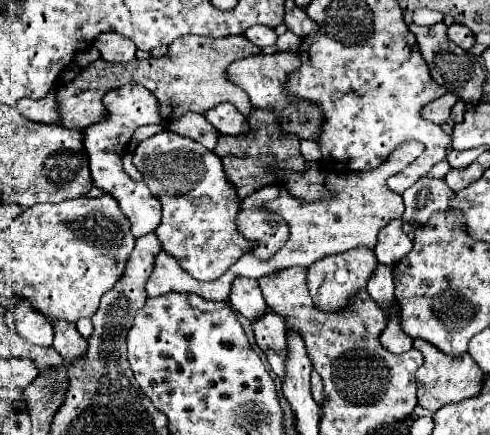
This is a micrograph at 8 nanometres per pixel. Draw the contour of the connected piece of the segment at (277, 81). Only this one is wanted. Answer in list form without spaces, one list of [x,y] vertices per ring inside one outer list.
[[[274,53],[274,55],[252,55],[240,61],[234,61],[226,69],[226,79],[240,87],[242,91],[248,93],[250,103],[256,109],[268,109],[278,117],[278,123],[284,133],[296,135],[298,139],[310,139],[316,141],[318,133],[322,131],[322,111],[312,105],[302,101],[298,95],[290,95],[288,91],[288,77],[300,69],[300,57],[298,53]]]

